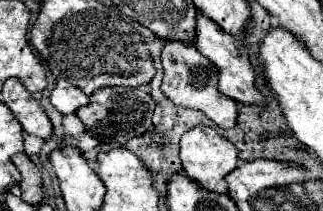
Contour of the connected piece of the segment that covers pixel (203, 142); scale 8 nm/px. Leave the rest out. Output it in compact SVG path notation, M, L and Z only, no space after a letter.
M197 126L197 128L191 128L189 132L185 132L185 136L181 138L181 162L183 162L185 174L209 192L227 194L225 176L237 168L237 160L239 160L237 148L213 128Z

